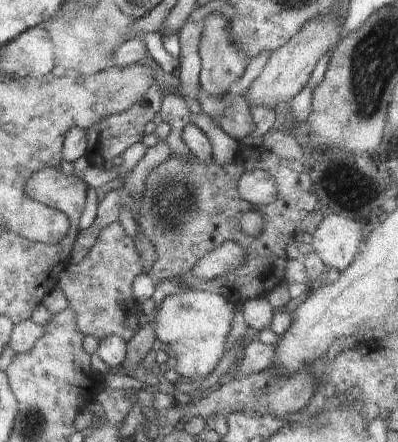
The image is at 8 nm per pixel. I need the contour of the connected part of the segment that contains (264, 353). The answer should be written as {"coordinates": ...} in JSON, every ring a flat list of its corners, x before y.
{"coordinates":[[258,337,246,340,236,377,251,377,275,365,275,344,264,344]]}

